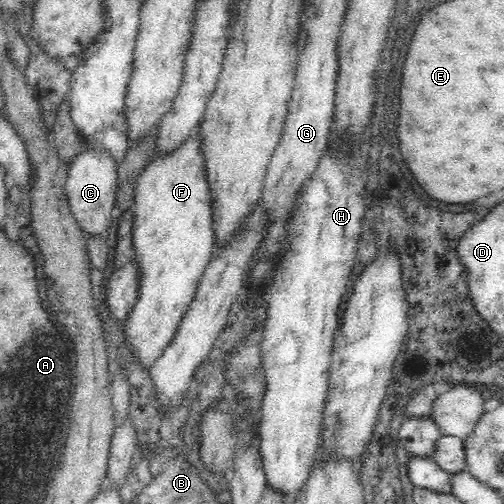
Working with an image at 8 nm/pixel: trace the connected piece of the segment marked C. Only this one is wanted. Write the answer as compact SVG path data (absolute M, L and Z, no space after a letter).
M86 149L84 154L76 158L67 172L67 197L71 214L87 238L100 240L108 234L112 226L112 210L116 206L118 193L117 166L108 155L100 150Z

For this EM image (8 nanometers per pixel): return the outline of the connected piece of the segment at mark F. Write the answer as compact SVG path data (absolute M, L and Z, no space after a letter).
M199 124L198 128L194 132L190 133L183 141L180 146L172 149L172 152L168 154L158 154L154 158L150 158L150 162L146 166L142 167L138 178L136 178L135 185L135 202L134 202L134 229L132 230L132 235L134 235L134 259L140 263L139 276L141 278L141 286L138 302L132 312L130 312L128 319L126 319L126 337L130 339L130 349L136 357L140 357L140 361L148 363L148 365L153 364L153 362L160 356L163 348L172 340L175 330L178 328L181 318L184 313L188 310L192 299L195 298L196 290L199 286L202 275L206 270L207 264L211 259L211 254L215 250L216 235L214 235L215 230L215 214L213 214L213 204L214 197L212 197L212 188L209 184L209 177L207 172L207 154L203 147L205 146L204 137L202 137L202 131L200 131Z

